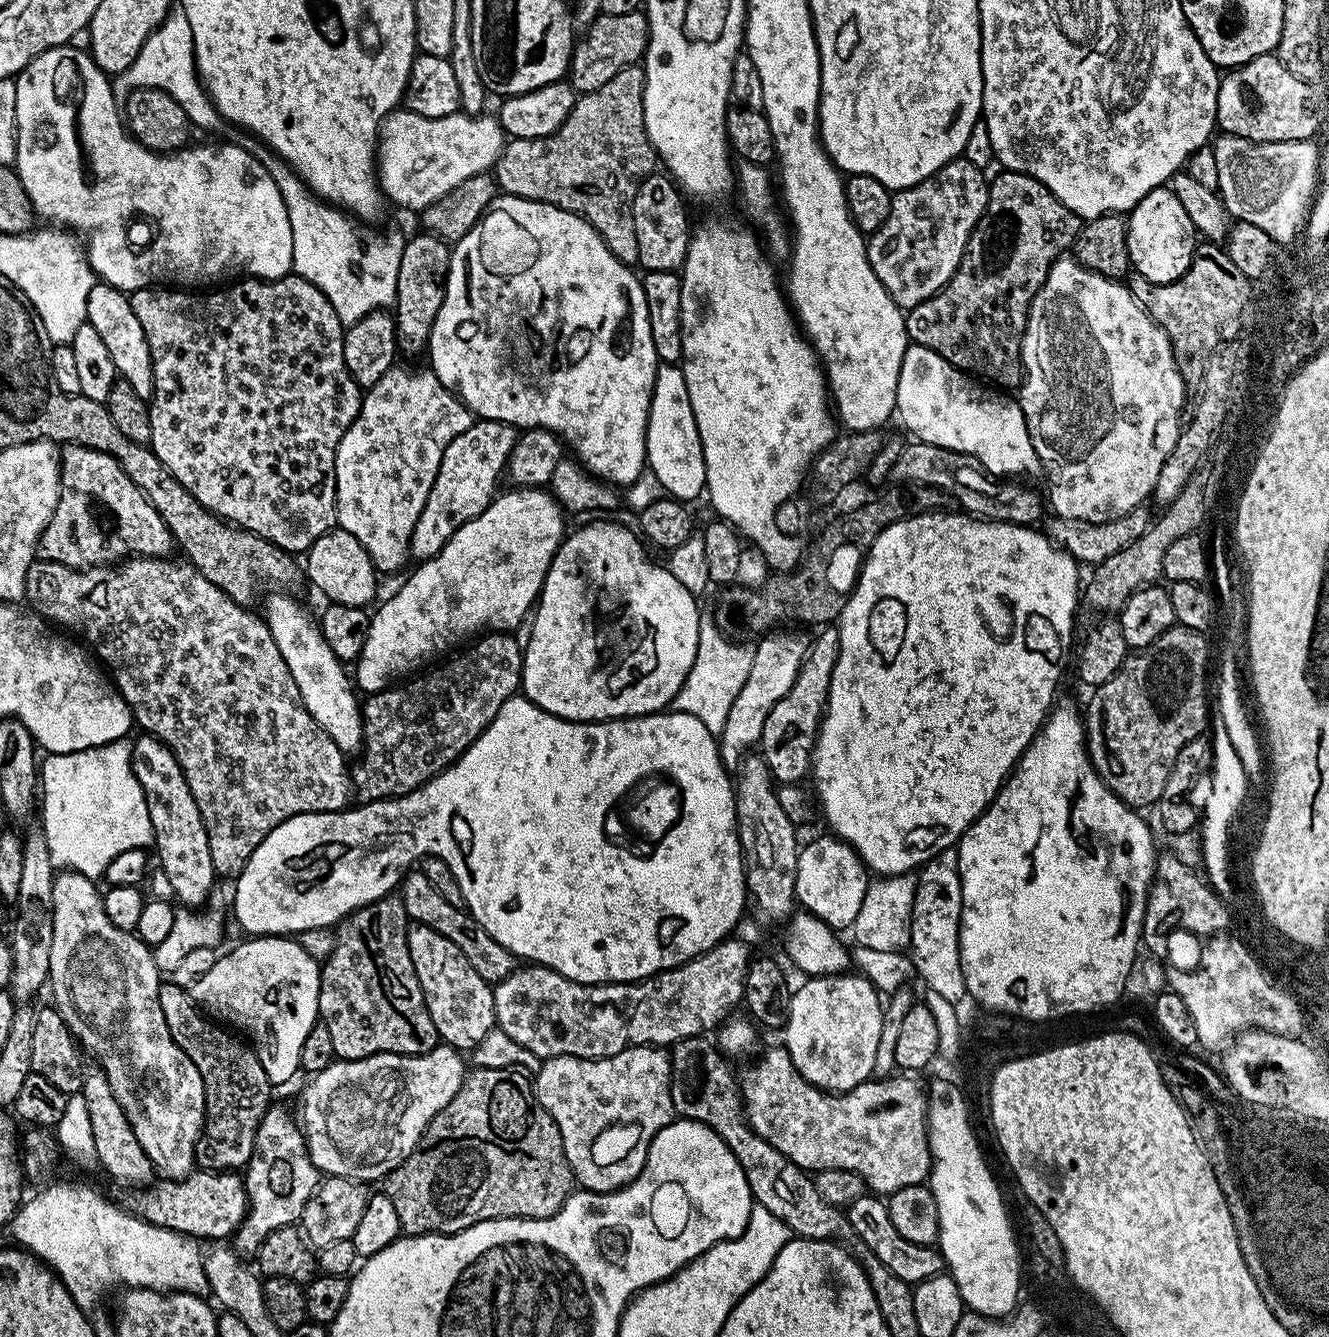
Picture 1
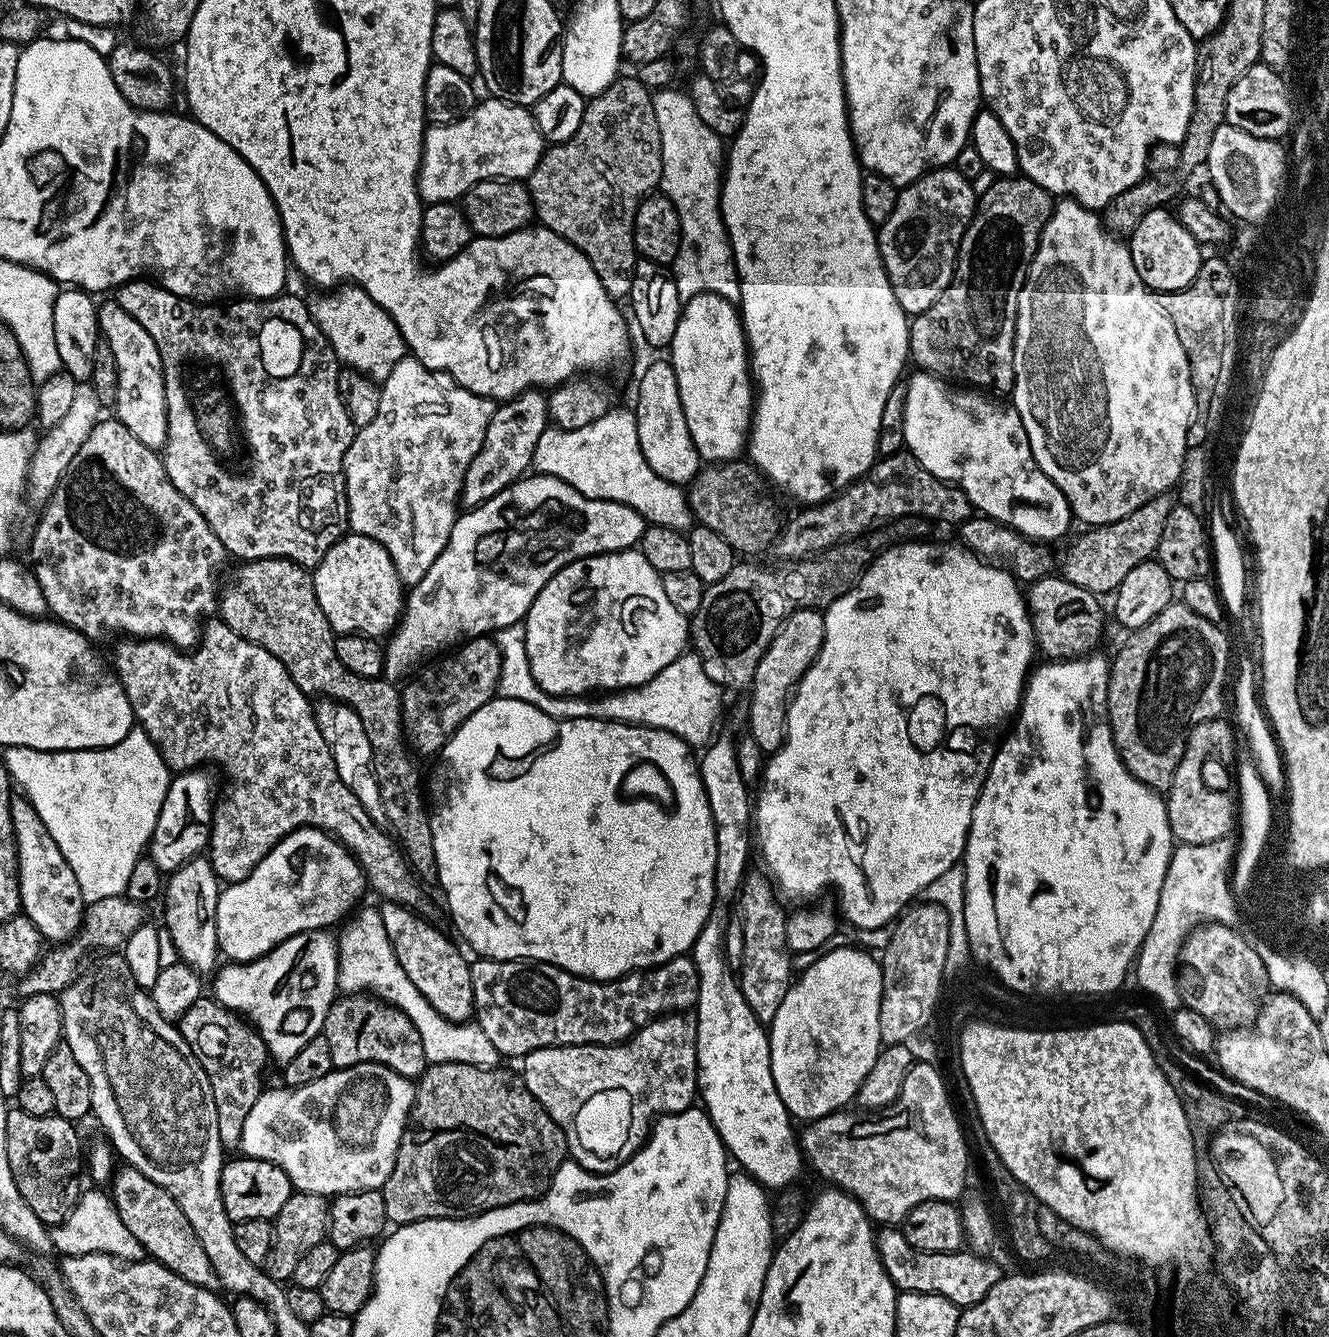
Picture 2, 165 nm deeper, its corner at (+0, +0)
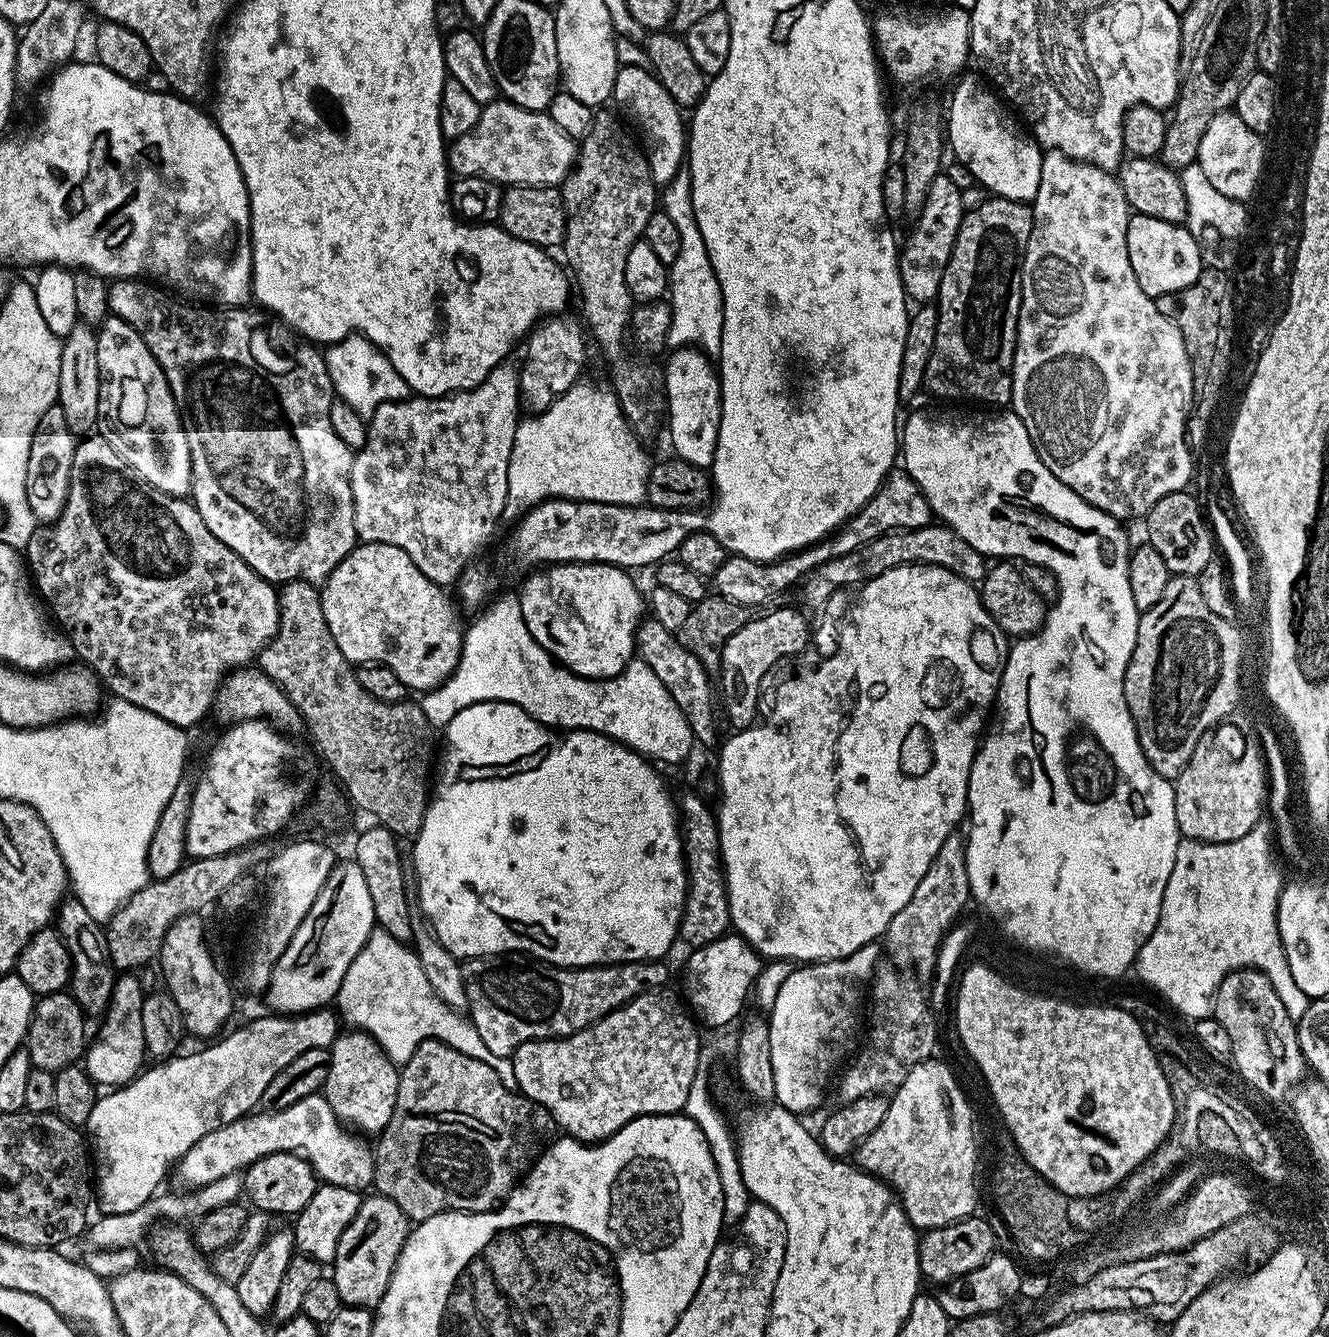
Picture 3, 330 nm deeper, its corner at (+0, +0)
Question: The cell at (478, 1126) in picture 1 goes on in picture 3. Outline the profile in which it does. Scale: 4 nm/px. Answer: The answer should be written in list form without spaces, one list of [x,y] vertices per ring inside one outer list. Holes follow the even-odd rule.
[[[423,1040],[414,1050],[412,1057],[400,1068],[400,1085],[398,1098],[394,1102],[394,1114],[390,1114],[390,1122],[383,1132],[379,1133],[377,1140],[380,1141],[374,1144],[376,1165],[372,1171],[372,1184],[379,1195],[398,1202],[398,1206],[412,1222],[434,1218],[434,1214],[443,1212],[490,1212],[512,1195],[522,1177],[548,1147],[554,1136],[552,1128],[554,1129],[554,1121],[551,1114],[523,1092],[502,1086],[502,1078],[498,1078],[498,1074],[490,1070],[490,1066],[486,1066],[486,1062],[478,1062],[478,1058],[470,1058],[470,1054],[462,1054],[440,1040]]]

